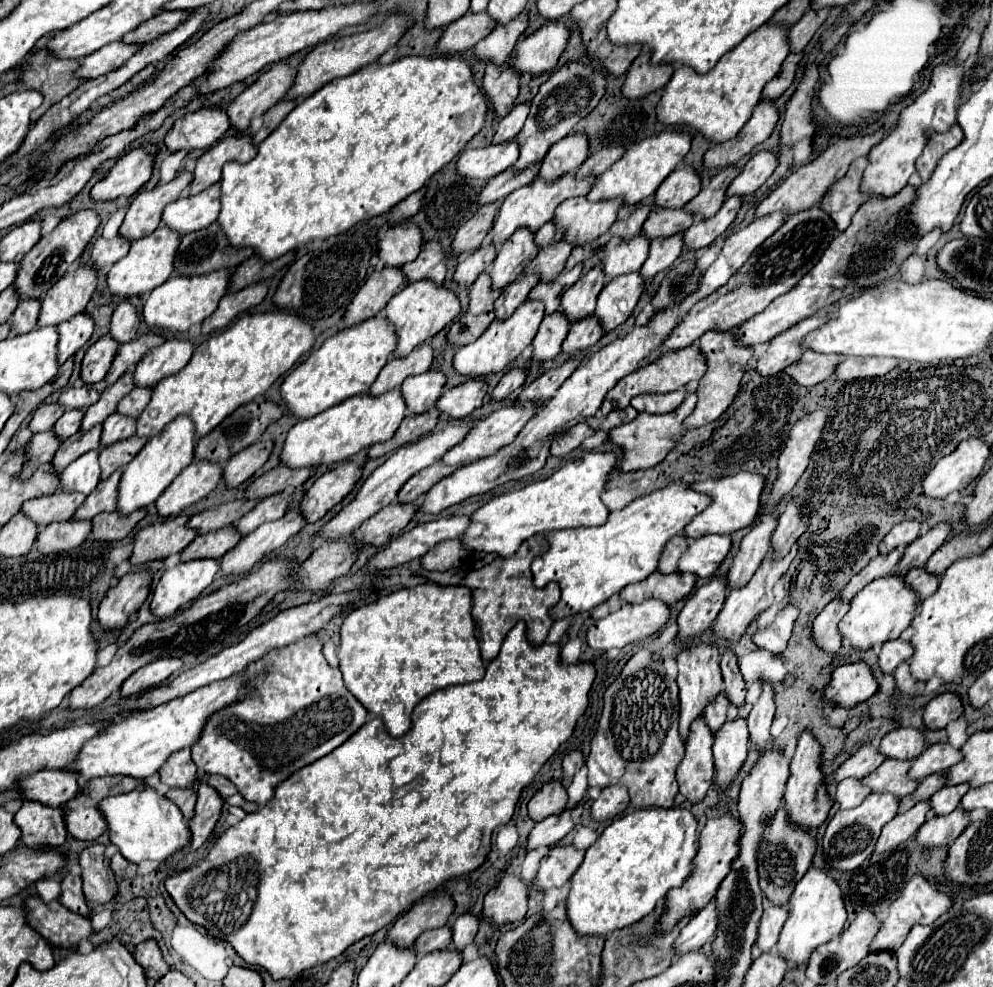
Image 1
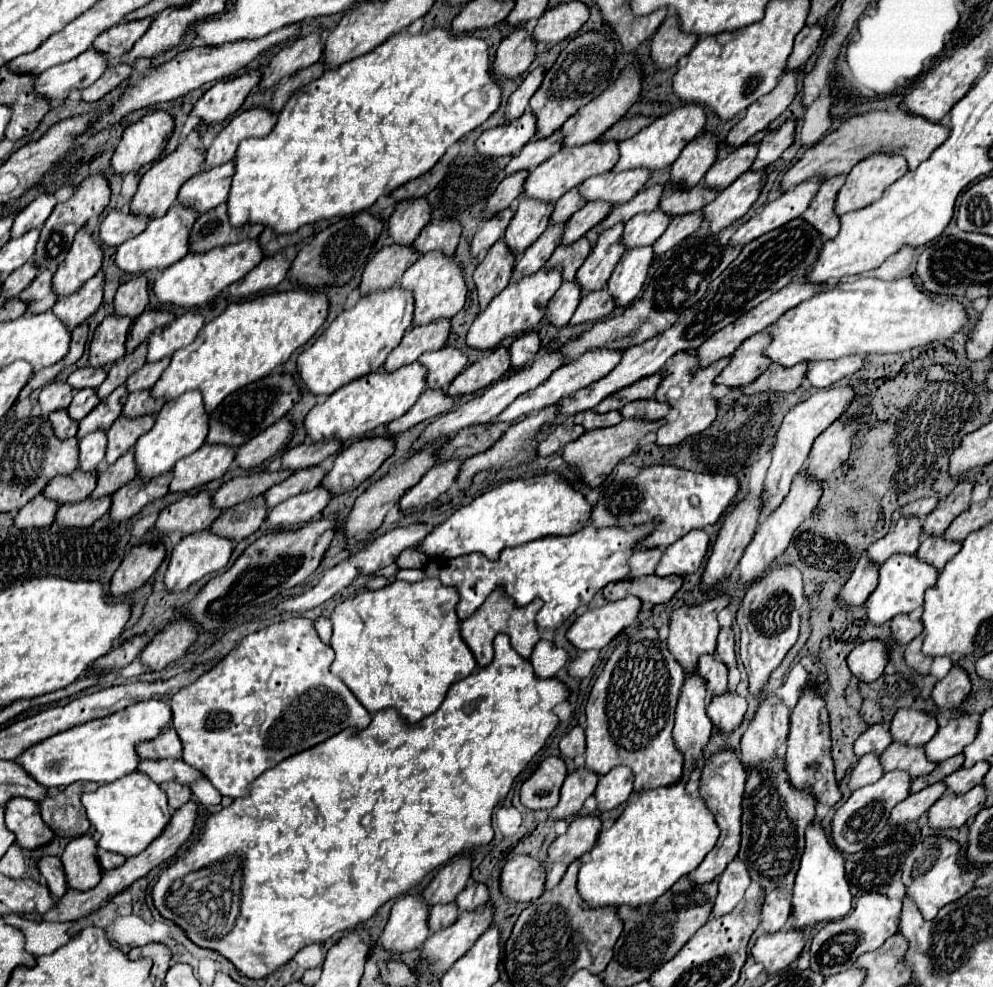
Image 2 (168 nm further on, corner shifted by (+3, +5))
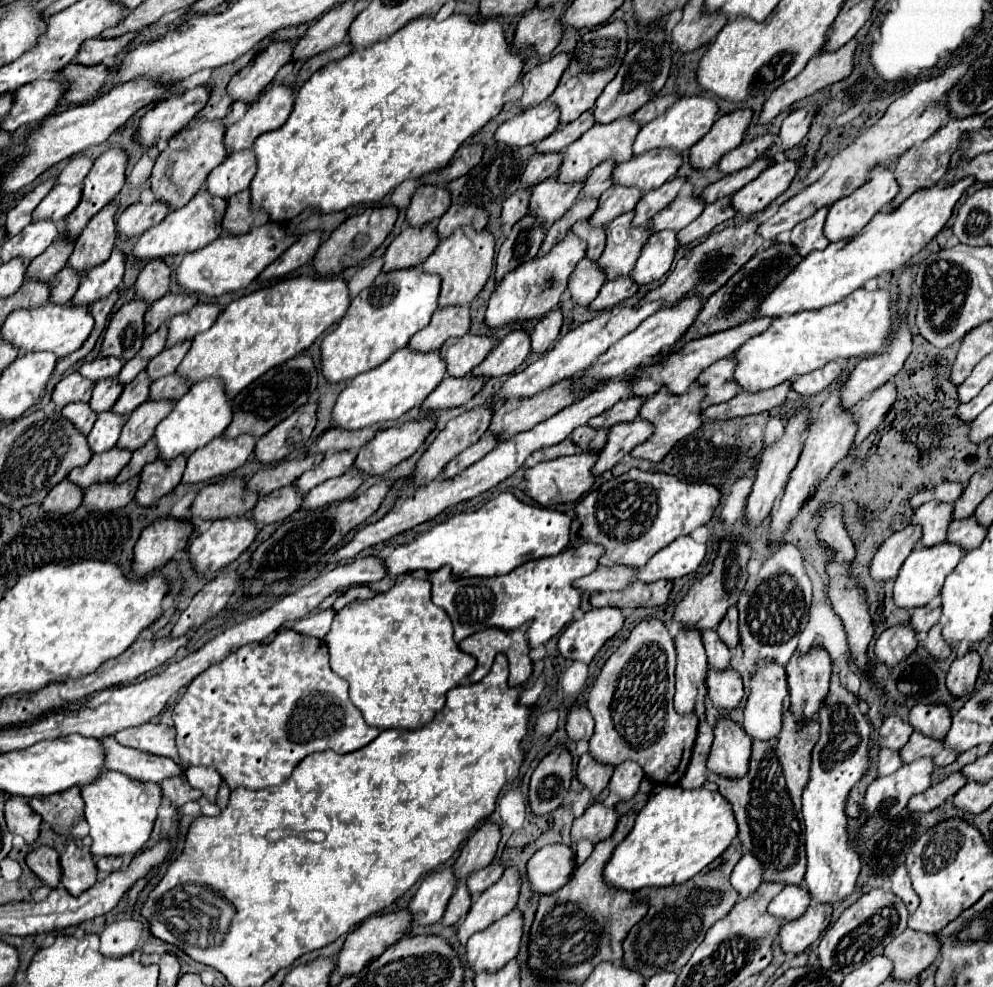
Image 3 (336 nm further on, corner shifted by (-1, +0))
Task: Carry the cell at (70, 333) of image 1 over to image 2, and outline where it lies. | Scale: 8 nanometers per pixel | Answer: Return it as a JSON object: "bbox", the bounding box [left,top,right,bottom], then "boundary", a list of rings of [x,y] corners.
{"bbox":[52,270,104,330],"boundary":[[[100,270],[96,276],[92,276],[76,294],[70,294],[68,298],[60,298],[52,312],[66,322],[70,330],[74,330],[80,322],[88,320],[96,308],[102,302],[104,294],[104,270]]]}

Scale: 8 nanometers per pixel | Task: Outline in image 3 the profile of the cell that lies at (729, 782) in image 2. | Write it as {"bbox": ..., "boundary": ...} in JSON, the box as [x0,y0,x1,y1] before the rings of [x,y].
{"bbox":[708,719,752,779],"boundary":[[[720,719],[714,729],[714,743],[708,755],[708,769],[728,779],[738,779],[748,773],[752,739],[730,719]]]}

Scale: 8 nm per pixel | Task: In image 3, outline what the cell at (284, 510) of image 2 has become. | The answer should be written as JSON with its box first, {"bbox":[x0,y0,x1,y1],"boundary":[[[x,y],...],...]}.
{"bbox":[302,469,364,511],"boundary":[[[350,469],[336,479],[328,479],[326,483],[320,483],[320,487],[314,487],[310,493],[304,495],[302,509],[304,511],[324,509],[332,503],[350,499],[354,495],[354,491],[362,485],[362,481],[364,481],[364,475],[356,469]]]}

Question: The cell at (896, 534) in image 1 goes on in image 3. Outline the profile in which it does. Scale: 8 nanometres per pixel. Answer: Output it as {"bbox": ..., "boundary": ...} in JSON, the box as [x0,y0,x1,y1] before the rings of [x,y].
{"bbox":[932,483,962,503],"boundary":[[[940,483],[932,491],[932,499],[940,503],[954,503],[962,495],[962,485],[960,483]]]}

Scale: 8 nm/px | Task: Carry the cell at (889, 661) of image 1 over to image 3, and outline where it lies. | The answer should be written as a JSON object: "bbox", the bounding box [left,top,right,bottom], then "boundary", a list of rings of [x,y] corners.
{"bbox":[910,607,940,635],"boundary":[[[920,607],[916,611],[912,611],[912,619],[910,619],[910,627],[918,633],[924,635],[930,631],[930,627],[934,623],[938,623],[940,619],[940,607]]]}

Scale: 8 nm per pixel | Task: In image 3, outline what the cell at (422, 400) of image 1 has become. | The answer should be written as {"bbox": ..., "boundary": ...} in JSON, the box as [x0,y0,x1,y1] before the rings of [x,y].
{"bbox":[440,335,492,377],"boundary":[[[464,335],[458,339],[448,339],[440,347],[440,355],[446,361],[446,373],[450,377],[464,377],[476,365],[480,365],[488,351],[492,349],[492,337]]]}

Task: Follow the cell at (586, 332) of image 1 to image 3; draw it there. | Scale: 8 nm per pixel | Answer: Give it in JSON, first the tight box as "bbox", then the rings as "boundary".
{"bbox":[588,277,638,311],"boundary":[[[620,277],[616,281],[606,281],[598,293],[598,297],[588,305],[590,311],[604,311],[604,309],[612,309],[618,303],[630,299],[634,293],[638,291],[638,285],[632,283],[632,279]]]}

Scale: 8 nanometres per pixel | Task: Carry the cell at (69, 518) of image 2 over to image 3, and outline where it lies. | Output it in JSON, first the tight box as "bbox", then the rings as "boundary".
{"bbox":[82,477,138,513],"boundary":[[[132,477],[120,485],[114,485],[114,483],[92,485],[84,491],[82,505],[88,511],[100,511],[100,513],[114,511],[114,509],[126,507],[134,499],[136,487],[138,487],[138,477]]]}

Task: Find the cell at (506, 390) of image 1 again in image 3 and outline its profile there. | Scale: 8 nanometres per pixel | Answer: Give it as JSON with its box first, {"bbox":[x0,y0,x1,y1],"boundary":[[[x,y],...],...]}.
{"bbox":[530,311,562,353],"boundary":[[[550,311],[544,315],[544,319],[538,319],[534,329],[530,331],[530,341],[532,341],[532,353],[546,353],[550,343],[556,341],[558,331],[562,327],[562,313],[560,311]]]}

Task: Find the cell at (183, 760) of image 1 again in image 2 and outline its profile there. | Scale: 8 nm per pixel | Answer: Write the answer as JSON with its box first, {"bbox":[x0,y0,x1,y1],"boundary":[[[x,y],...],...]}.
{"bbox":[136,726,182,760],"boundary":[[[172,726],[168,730],[162,730],[152,742],[136,744],[136,752],[140,758],[146,760],[160,760],[160,758],[180,758],[182,756],[182,742]]]}

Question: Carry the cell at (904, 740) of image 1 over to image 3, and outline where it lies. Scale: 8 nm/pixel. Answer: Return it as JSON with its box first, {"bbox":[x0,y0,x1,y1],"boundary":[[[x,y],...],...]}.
{"bbox":[908,705,950,739],"boundary":[[[916,705],[908,715],[908,723],[914,731],[932,739],[944,739],[950,729],[950,711],[946,705]]]}

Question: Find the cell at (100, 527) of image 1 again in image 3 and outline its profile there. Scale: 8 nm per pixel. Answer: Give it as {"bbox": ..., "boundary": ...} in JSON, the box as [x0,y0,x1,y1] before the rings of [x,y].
{"bbox":[134,459,186,507],"boundary":[[[158,459],[154,463],[148,463],[148,467],[144,467],[144,471],[140,473],[140,485],[134,501],[140,507],[154,505],[160,497],[168,495],[180,483],[184,467],[186,459],[176,459],[176,463],[170,463],[168,467],[164,467],[164,463],[160,463]]]}

